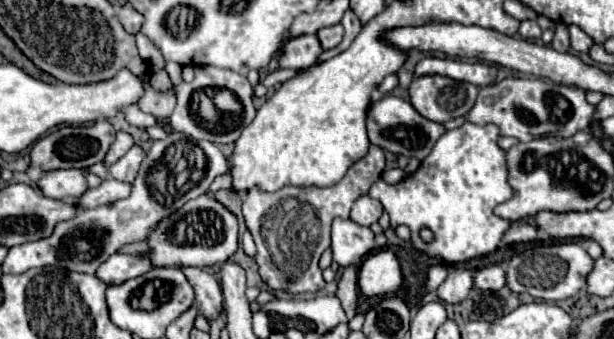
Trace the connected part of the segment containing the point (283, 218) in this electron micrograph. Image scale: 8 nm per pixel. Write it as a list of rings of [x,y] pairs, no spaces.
[[[370,146],[368,154],[360,158],[346,176],[328,188],[292,188],[286,186],[278,192],[250,190],[242,204],[246,228],[256,242],[256,264],[262,280],[272,290],[288,290],[292,294],[316,292],[326,282],[318,268],[320,254],[330,248],[330,224],[334,218],[348,218],[350,208],[358,196],[368,194],[370,186],[380,180],[384,172],[384,152]]]

